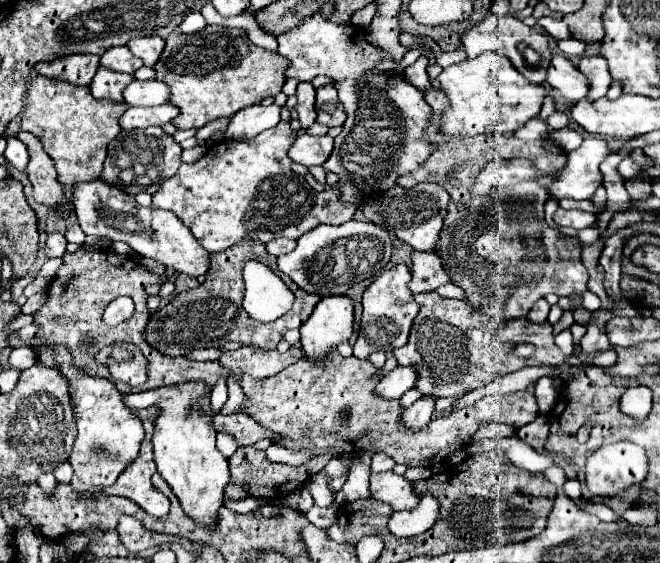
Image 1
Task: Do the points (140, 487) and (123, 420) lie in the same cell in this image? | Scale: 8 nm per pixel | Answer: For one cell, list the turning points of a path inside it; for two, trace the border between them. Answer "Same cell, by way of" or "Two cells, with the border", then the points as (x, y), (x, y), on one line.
Two cells, with the border (112, 486), (115, 484), (117, 477), (131, 464), (131, 461), (134, 461), (139, 456), (140, 446), (145, 438), (143, 422), (133, 413), (133, 410)

